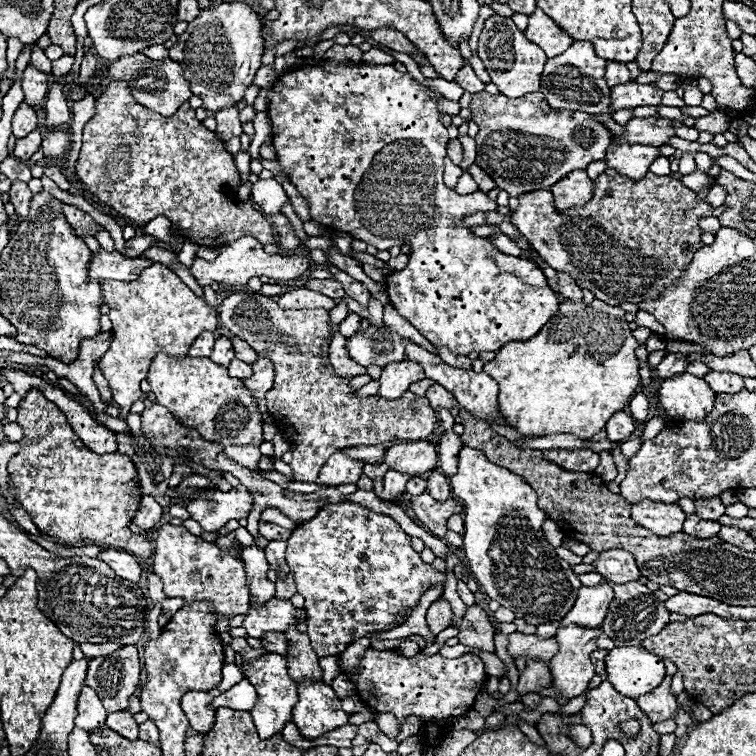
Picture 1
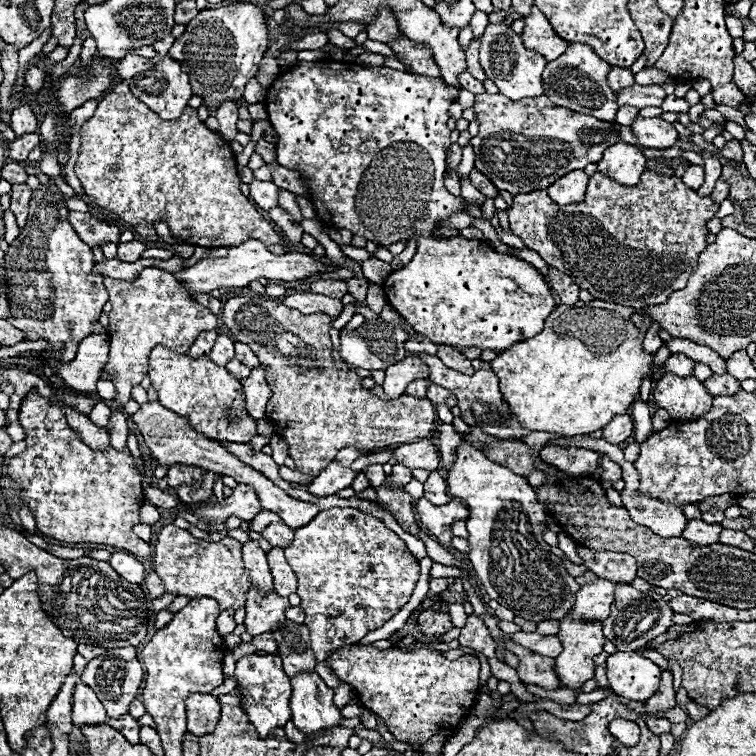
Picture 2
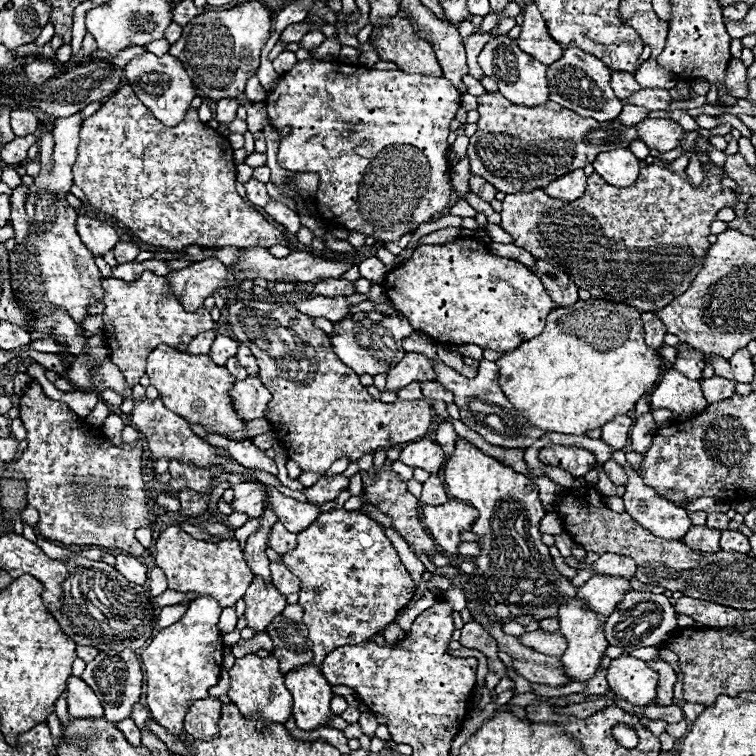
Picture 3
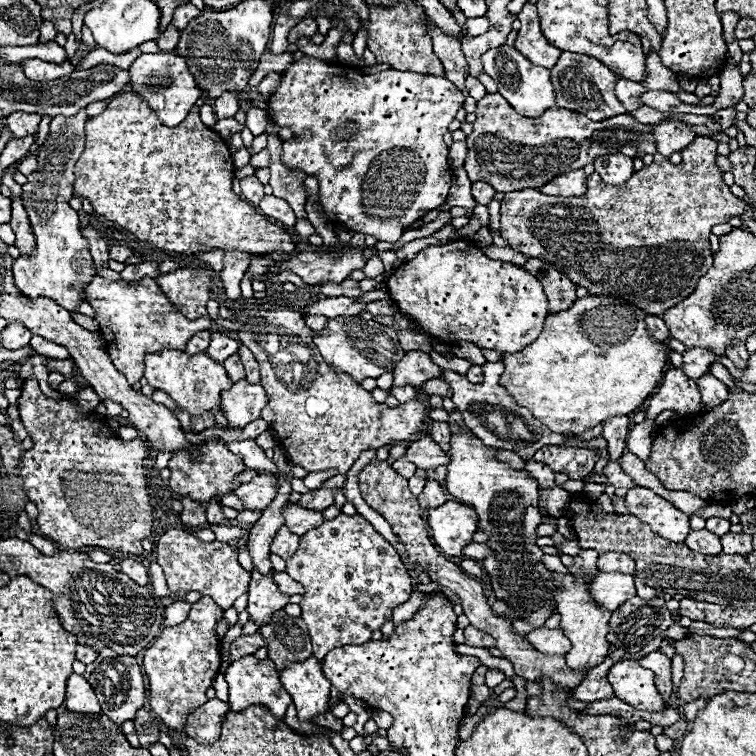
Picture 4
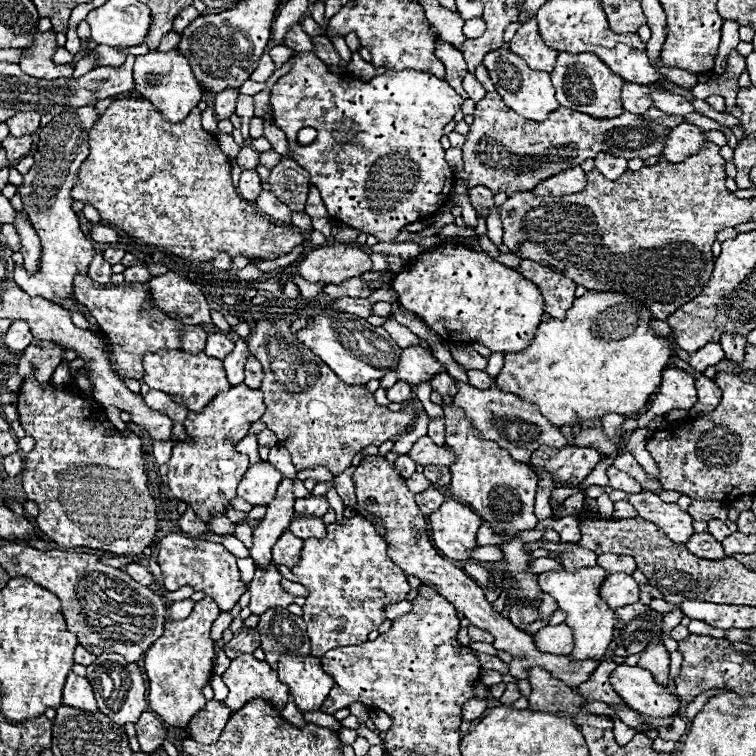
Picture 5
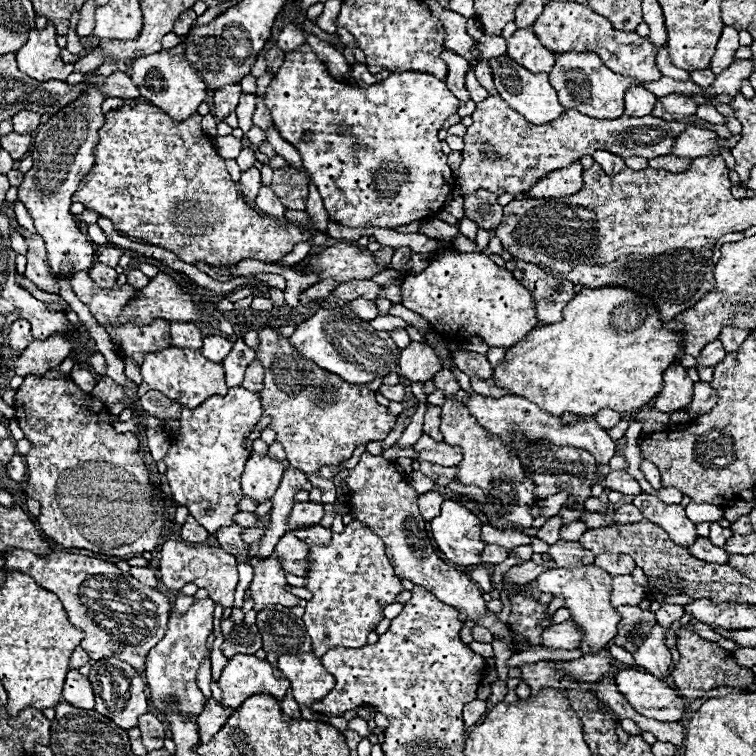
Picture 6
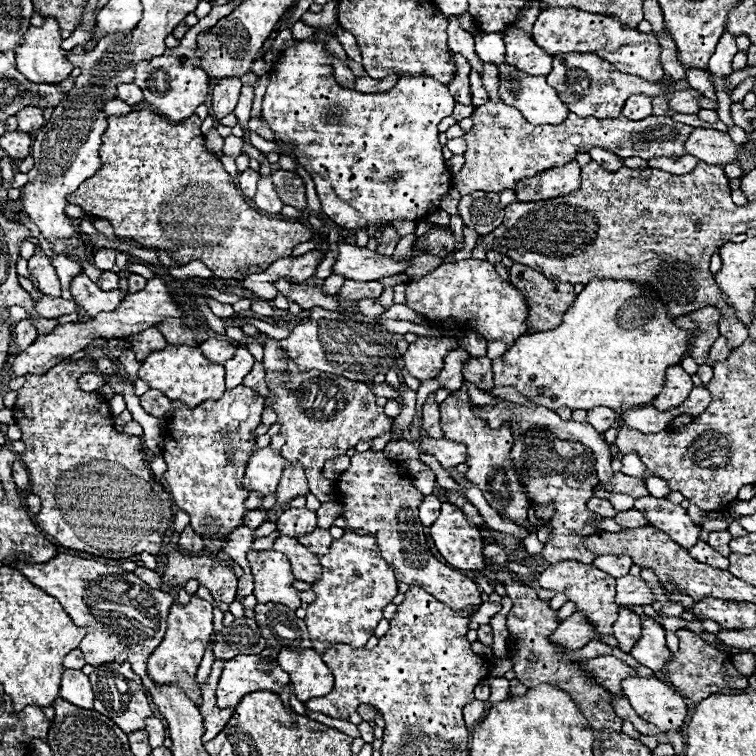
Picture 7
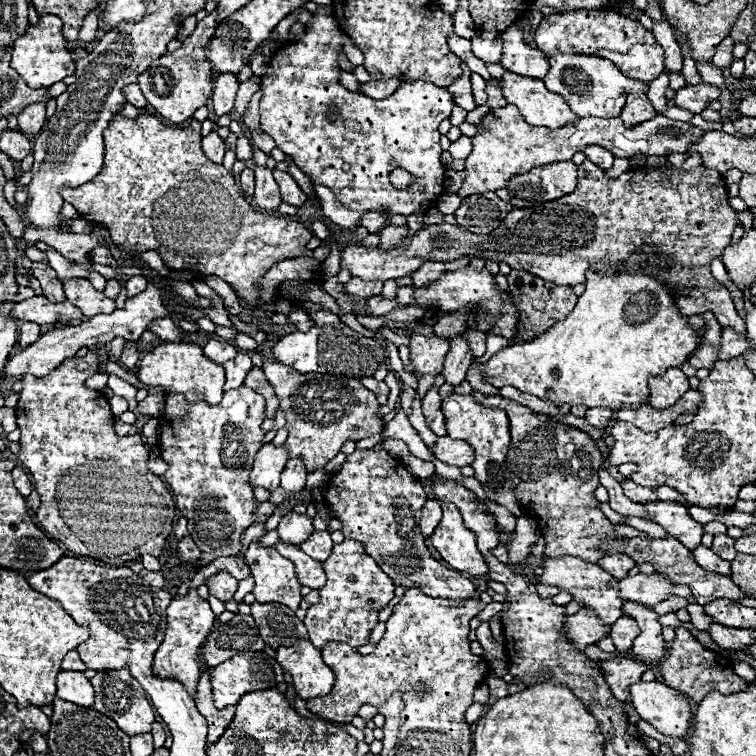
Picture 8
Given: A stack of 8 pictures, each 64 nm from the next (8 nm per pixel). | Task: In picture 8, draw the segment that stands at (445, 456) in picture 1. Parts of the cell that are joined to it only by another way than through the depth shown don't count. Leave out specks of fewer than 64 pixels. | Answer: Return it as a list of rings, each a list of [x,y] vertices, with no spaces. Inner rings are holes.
[[[432,386],[422,398],[422,410],[424,410],[424,416],[426,416],[428,428],[436,436],[446,436],[446,422],[444,422],[444,414],[442,414],[440,402],[442,402],[442,398],[438,396],[438,388]]]

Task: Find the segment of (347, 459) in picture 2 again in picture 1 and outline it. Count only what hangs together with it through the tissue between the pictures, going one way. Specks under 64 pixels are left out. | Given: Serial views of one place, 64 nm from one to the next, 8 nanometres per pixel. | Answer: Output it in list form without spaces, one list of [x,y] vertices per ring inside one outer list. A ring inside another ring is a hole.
[[[384,442],[378,446],[352,446],[352,448],[346,448],[346,454],[350,454],[350,458],[362,458],[364,462],[378,462],[384,456],[388,446],[390,442]]]

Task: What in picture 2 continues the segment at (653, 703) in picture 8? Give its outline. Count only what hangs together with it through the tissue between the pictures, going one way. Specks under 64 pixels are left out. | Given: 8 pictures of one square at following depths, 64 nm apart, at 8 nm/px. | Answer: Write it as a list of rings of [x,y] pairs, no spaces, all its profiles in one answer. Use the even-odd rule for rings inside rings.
[[[616,652],[608,658],[610,690],[634,702],[652,698],[660,684],[662,670],[638,652]]]

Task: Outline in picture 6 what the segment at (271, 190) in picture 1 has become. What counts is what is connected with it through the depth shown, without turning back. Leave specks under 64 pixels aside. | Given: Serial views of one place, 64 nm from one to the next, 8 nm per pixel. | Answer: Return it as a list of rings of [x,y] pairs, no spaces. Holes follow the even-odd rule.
[[[250,168],[250,170],[242,172],[242,176],[238,180],[238,188],[248,200],[256,198],[260,186],[262,186],[262,182],[260,182],[260,170],[258,168]]]

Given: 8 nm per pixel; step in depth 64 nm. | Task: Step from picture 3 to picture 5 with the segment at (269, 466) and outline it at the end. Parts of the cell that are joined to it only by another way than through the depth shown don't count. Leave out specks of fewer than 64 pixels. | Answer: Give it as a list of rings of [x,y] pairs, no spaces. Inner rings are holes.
[[[247,435],[237,445],[236,450],[242,454],[248,454],[250,462],[256,462],[260,460],[258,456],[258,443],[255,435]]]

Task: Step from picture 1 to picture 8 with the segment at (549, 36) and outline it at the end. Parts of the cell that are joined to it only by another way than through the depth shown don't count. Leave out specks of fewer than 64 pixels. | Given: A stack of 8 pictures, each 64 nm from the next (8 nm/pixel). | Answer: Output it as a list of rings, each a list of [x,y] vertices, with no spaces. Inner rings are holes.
[[[520,22],[510,24],[502,32],[502,60],[500,64],[526,78],[544,78],[548,74],[548,60],[538,48],[530,48],[524,44],[524,30]]]

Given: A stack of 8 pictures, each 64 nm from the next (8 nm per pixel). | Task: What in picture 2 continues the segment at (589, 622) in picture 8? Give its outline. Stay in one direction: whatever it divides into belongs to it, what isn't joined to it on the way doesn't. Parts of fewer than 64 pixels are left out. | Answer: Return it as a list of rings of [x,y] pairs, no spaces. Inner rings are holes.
[[[516,632],[512,640],[536,654],[556,658],[562,652],[562,642],[558,636],[540,636],[538,632]]]

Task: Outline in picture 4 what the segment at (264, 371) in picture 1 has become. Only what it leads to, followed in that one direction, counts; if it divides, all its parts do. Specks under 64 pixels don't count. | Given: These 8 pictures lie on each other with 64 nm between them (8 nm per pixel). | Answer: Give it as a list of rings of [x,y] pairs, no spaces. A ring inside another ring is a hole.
[[[240,380],[236,382],[230,390],[224,390],[222,392],[222,414],[226,414],[226,420],[228,420],[228,426],[230,430],[242,430],[246,424],[254,422],[260,418],[260,412],[266,408],[266,392],[260,384],[250,384],[246,380]]]

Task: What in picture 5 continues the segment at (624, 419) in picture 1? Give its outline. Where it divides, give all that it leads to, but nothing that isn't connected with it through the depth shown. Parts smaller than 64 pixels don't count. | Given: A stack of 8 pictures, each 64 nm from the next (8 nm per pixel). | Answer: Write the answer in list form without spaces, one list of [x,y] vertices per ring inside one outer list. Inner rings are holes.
[[[604,414],[600,422],[602,422],[604,432],[606,432],[610,438],[614,438],[614,442],[618,444],[618,442],[622,440],[622,436],[618,436],[618,430],[620,430],[620,426],[622,426],[622,422],[624,422],[624,416],[622,416],[622,414]],[[616,454],[610,456],[610,458],[606,458],[604,461],[600,461],[587,476],[586,480],[584,480],[582,484],[583,488],[587,488],[590,485],[608,486],[609,480],[606,475],[606,469],[612,465],[612,460],[614,460],[614,458],[616,458]]]

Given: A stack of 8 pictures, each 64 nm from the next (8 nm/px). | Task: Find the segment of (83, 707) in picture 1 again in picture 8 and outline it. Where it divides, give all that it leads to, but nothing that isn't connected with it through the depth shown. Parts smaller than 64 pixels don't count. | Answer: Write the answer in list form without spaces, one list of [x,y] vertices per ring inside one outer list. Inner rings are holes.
[[[64,670],[58,674],[56,682],[58,698],[78,704],[78,706],[92,706],[94,704],[94,688],[90,680],[84,676],[84,672],[72,672]]]

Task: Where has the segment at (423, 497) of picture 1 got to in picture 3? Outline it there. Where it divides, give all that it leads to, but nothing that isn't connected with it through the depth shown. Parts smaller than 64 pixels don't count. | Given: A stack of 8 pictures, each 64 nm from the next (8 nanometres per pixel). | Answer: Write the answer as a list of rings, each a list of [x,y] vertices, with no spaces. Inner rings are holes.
[[[450,500],[442,506],[424,504],[422,516],[436,544],[448,554],[458,554],[458,544],[462,542],[460,532],[470,530],[474,518],[478,518],[478,512],[472,506],[466,506],[464,502]]]

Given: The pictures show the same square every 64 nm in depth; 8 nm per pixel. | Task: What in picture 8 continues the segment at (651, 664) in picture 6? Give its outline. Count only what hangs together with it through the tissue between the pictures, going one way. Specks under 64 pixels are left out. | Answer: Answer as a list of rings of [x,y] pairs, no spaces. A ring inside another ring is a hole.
[[[624,602],[622,612],[634,618],[640,626],[640,634],[634,640],[632,654],[646,664],[658,664],[666,656],[662,624],[658,622],[660,616],[648,606],[638,606],[638,602]]]

